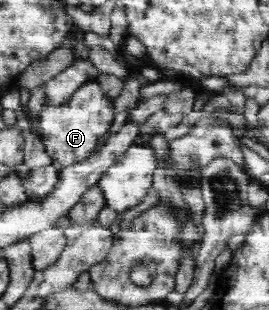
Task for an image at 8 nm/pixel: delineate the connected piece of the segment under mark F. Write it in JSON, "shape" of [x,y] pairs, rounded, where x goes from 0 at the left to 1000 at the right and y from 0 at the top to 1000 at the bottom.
{"shape":[[[331,252],[286,277],[249,326],[234,326],[219,342],[160,352],[141,390],[160,419],[156,452],[182,503],[238,542],[268,542],[320,523],[357,484],[368,445],[390,445],[420,426],[420,406],[435,394],[435,342],[383,297],[368,261]]]}

